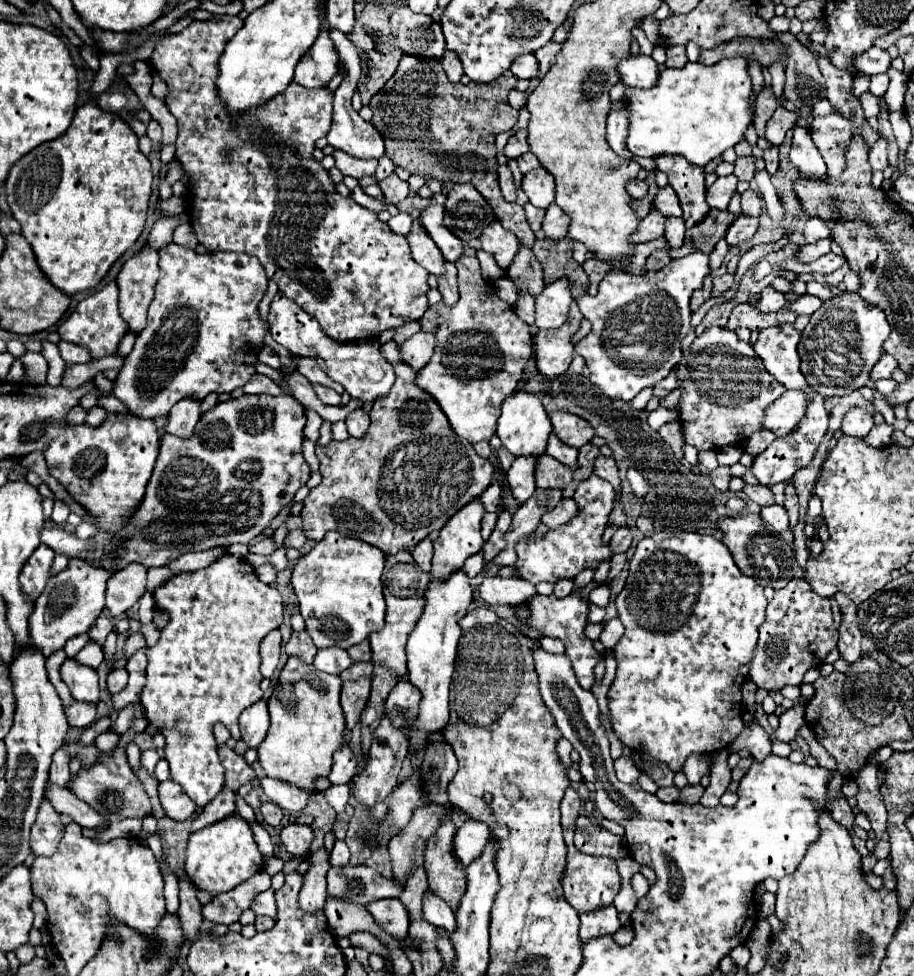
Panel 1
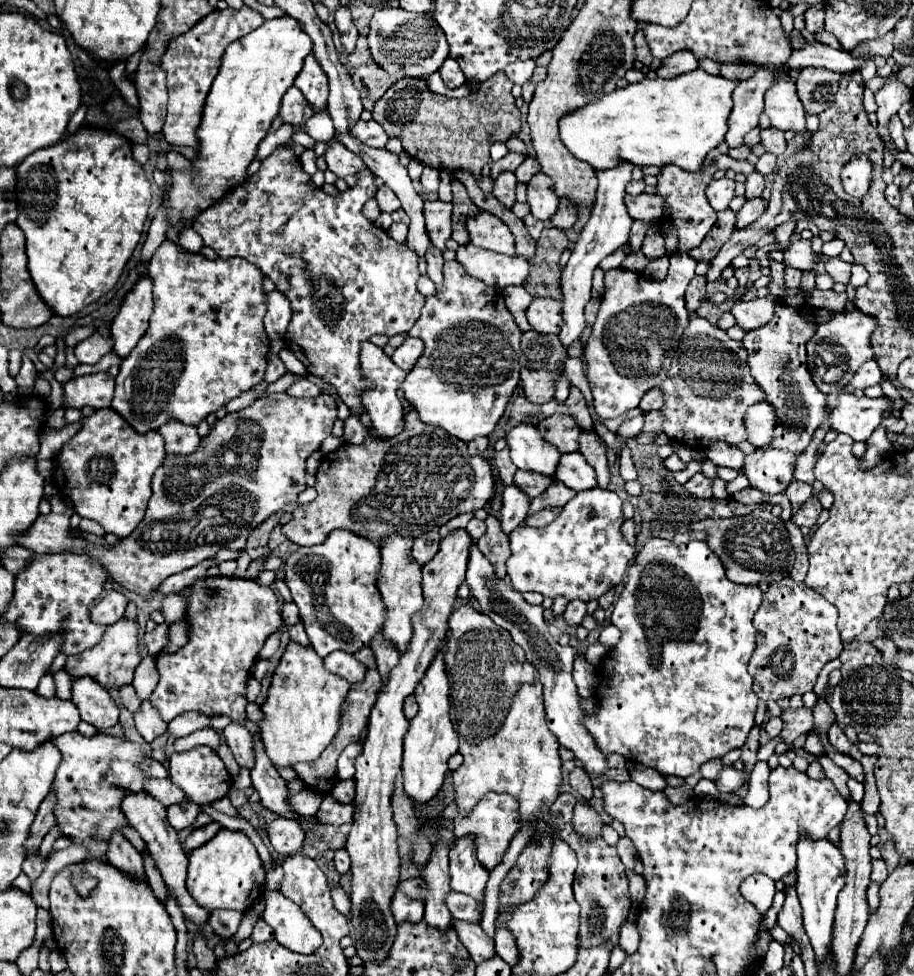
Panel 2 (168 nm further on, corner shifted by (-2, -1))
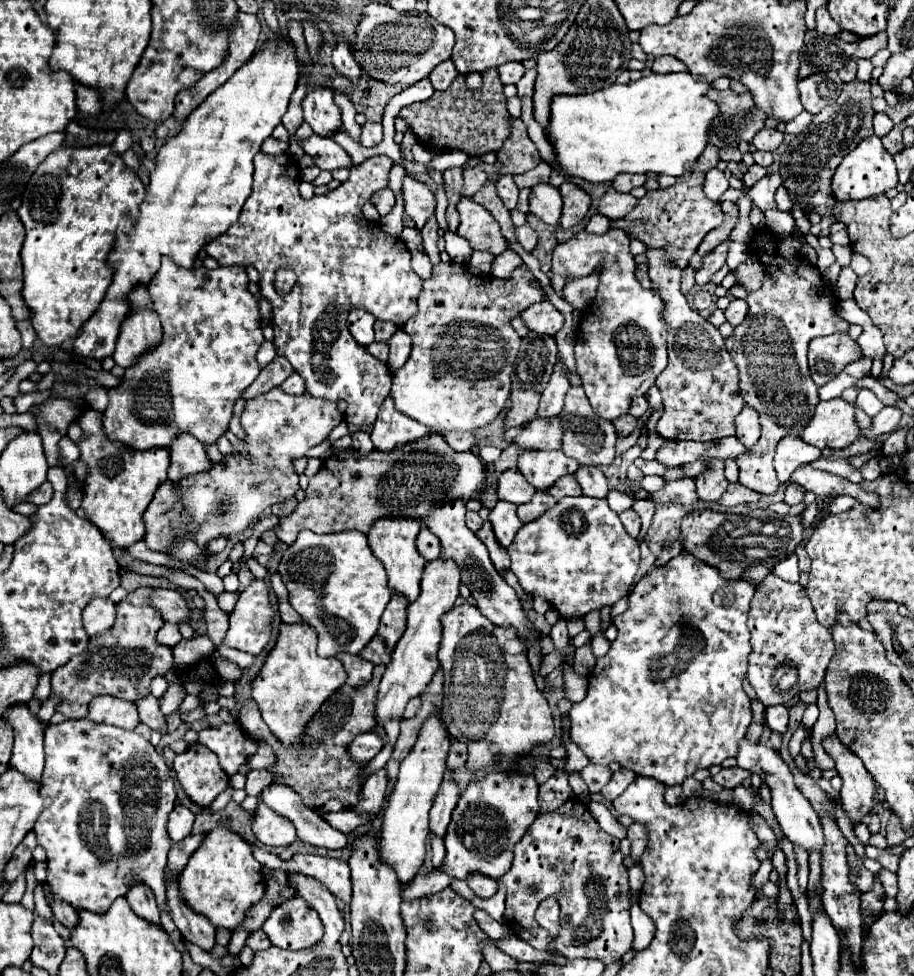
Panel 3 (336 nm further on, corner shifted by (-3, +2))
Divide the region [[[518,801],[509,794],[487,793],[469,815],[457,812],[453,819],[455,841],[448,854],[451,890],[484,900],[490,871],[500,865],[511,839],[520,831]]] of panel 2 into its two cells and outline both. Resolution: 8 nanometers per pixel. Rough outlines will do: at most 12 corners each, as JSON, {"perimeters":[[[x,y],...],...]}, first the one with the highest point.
{"perimeters":[[[487,793],[469,815],[457,812],[454,835],[476,835],[477,859],[500,865],[520,831],[518,801]],[[477,836],[450,844],[451,890],[484,900],[490,872]]]}

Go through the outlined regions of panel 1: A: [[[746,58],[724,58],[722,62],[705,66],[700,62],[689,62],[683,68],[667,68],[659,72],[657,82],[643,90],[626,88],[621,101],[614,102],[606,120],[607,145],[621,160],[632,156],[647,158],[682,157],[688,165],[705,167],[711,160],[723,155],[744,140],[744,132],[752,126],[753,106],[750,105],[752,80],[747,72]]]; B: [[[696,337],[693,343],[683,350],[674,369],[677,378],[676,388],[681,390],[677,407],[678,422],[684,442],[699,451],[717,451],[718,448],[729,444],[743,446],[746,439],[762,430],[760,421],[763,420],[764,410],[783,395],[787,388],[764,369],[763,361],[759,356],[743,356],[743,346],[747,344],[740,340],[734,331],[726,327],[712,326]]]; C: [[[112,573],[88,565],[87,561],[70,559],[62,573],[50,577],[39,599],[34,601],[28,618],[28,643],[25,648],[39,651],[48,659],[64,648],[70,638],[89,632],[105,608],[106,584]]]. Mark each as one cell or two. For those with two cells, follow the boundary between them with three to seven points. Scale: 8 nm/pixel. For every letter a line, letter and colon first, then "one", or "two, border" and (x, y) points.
A: two, border (622, 100), (627, 111), (625, 145), (633, 155)
B: one
C: one

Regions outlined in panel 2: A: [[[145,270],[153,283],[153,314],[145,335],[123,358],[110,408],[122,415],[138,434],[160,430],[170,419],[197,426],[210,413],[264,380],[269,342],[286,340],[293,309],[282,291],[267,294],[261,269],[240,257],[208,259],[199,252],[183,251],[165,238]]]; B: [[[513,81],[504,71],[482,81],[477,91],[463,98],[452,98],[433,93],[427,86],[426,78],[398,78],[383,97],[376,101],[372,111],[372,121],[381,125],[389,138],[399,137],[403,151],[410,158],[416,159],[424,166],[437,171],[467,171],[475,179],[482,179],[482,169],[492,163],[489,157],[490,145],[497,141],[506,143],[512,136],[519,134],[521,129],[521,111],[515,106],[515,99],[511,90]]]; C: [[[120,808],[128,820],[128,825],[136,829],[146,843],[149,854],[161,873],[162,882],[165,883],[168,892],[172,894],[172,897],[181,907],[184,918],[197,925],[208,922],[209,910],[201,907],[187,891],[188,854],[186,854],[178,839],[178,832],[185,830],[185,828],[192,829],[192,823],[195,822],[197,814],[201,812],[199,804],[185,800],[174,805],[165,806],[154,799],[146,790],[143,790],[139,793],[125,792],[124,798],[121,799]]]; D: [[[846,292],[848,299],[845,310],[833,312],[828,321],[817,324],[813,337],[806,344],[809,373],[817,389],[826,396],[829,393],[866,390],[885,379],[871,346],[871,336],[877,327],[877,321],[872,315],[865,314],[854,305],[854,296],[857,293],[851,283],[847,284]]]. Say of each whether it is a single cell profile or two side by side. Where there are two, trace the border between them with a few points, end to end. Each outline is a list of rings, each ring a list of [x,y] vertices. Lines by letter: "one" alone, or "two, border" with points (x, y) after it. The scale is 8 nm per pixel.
A: two, border (267, 294), (265, 296), (265, 313), (262, 321), (264, 331), (269, 340)
B: one
C: two, border (166, 806), (165, 816), (177, 832)
D: two, border (874, 358), (867, 360), (856, 371), (844, 391)

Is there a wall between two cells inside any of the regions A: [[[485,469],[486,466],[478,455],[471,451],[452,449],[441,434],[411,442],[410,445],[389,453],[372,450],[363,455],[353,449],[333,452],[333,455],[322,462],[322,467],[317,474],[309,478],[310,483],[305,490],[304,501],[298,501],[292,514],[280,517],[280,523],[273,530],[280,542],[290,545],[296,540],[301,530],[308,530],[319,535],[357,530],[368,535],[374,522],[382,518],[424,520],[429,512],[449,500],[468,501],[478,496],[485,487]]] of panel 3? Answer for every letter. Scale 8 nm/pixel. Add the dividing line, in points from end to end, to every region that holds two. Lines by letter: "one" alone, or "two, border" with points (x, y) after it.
A: one

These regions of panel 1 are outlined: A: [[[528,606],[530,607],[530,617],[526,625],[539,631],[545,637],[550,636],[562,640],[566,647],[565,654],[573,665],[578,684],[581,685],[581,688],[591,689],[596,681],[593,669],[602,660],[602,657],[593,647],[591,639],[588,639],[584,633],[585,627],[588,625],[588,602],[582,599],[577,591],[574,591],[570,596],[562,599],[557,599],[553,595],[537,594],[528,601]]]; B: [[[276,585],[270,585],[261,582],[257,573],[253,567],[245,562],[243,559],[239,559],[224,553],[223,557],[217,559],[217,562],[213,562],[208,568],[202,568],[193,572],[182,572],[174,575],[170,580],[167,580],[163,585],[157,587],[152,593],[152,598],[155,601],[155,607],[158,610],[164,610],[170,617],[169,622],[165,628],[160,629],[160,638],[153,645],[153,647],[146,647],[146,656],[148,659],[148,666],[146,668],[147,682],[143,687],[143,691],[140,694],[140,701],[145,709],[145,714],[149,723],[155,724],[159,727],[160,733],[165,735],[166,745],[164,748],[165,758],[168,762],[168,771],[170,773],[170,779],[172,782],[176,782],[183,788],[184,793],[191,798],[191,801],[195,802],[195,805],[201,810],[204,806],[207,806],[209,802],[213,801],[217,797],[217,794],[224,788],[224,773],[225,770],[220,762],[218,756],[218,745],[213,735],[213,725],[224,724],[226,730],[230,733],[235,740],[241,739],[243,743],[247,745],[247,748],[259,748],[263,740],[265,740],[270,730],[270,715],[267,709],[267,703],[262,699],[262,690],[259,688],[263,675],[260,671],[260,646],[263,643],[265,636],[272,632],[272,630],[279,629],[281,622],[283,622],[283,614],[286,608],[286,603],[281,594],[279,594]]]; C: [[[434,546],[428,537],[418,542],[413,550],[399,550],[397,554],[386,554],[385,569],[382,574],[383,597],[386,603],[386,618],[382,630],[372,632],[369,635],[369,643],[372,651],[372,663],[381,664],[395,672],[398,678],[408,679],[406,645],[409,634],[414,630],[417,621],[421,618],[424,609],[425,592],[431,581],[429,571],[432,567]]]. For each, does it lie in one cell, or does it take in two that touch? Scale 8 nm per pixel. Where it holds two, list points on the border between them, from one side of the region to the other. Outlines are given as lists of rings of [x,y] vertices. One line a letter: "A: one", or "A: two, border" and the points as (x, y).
A: one
B: two, border (260, 700), (258, 699), (249, 705), (239, 715), (237, 722), (240, 738)
C: two, border (410, 551), (415, 564), (428, 572)

